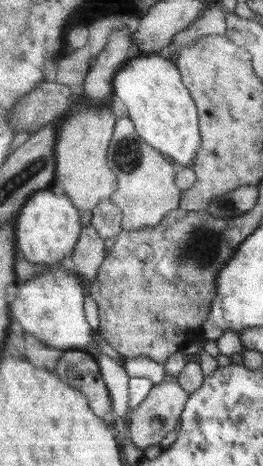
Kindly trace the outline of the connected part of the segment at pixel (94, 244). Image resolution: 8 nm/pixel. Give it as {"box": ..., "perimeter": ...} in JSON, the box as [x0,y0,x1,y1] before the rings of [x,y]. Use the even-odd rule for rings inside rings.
{"box":[71,224,106,284],"perimeter":[[[89,224],[82,229],[78,245],[73,250],[71,261],[74,263],[74,271],[85,283],[90,284],[97,279],[99,268],[106,259],[106,239]]]}

